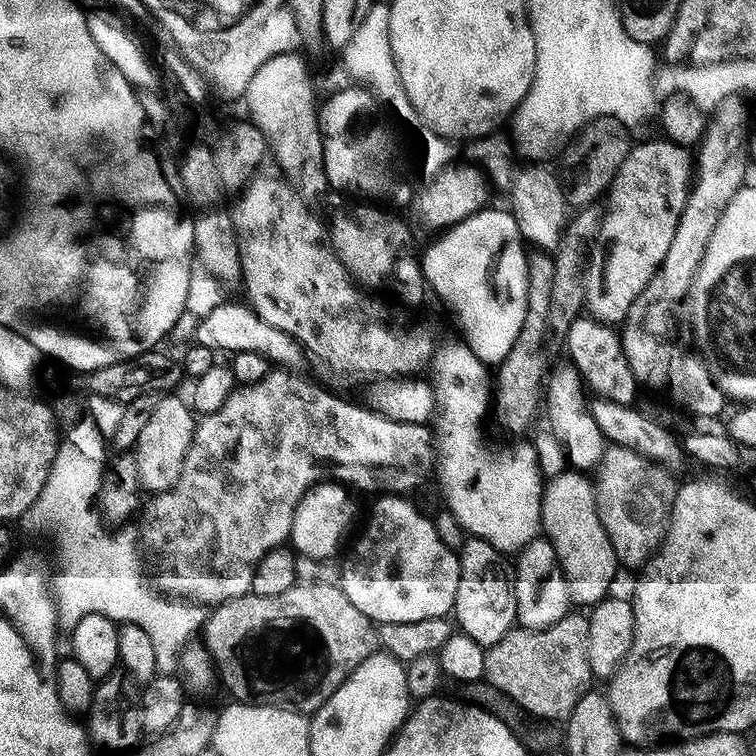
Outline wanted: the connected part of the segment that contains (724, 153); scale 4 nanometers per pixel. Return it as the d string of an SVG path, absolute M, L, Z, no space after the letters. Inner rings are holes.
M732 97L713 109L705 125L700 152L696 154L694 179L678 230L674 230L674 242L670 242L670 250L666 250L666 258L662 258L646 290L634 298L634 306L630 306L619 329L622 350L637 385L644 387L645 384L661 392L666 399L673 400L678 407L696 416L718 415L726 405L726 397L686 335L682 302L688 299L688 291L706 254L710 234L714 234L714 226L718 226L728 203L746 184L748 156L741 151L748 136L748 110L742 101L741 97Z

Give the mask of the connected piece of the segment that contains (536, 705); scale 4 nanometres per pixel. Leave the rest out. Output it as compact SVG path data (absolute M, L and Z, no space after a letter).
M570 610L554 626L542 630L513 626L504 637L486 648L484 679L514 698L530 714L553 722L567 721L568 715L593 687L590 670L590 622L580 610Z

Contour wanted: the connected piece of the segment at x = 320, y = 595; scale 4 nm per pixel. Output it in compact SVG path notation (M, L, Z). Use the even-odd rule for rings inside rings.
M297 582L282 594L265 597L249 594L230 598L207 613L202 643L208 649L219 683L224 683L233 701L265 704L291 712L311 714L320 709L342 686L353 670L378 648L377 625L340 589L339 583Z

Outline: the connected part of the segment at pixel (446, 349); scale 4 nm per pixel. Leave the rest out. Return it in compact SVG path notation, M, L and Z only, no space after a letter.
M455 339L445 344L443 341L437 347L430 365L430 383L436 396L434 443L438 459L434 465L434 476L440 479L440 492L445 500L443 503L469 537L485 540L500 553L516 554L541 535L540 503L546 477L540 469L534 444L524 441L524 438L517 439L517 444L508 444L492 452L484 437L484 419L488 416L488 407L491 409L494 404L494 376L489 365L483 364L463 339Z

